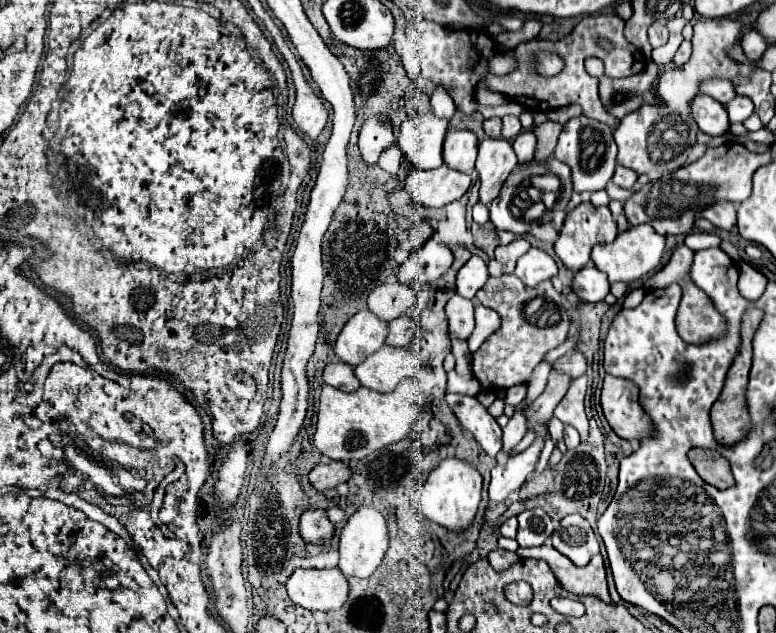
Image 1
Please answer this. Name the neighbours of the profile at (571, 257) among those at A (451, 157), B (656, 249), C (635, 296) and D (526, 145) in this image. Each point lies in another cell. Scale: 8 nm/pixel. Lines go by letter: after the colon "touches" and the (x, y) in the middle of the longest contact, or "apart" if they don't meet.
A: apart
B: touches (601, 243)
C: apart
D: apart

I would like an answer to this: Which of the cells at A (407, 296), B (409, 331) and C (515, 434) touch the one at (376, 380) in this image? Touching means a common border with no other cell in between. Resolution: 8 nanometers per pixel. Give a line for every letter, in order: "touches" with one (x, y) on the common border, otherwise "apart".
A: apart
B: touches (394, 345)
C: apart

